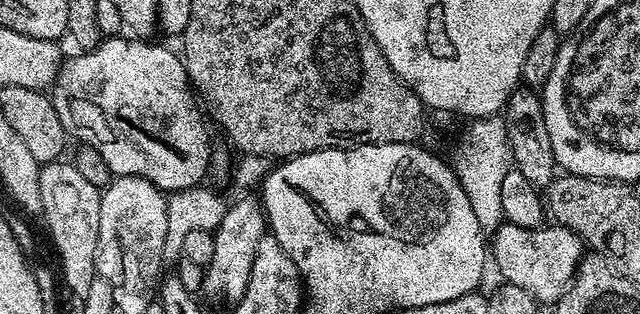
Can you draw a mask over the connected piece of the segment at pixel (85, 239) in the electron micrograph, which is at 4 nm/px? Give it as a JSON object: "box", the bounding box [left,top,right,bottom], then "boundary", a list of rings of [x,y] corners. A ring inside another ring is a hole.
{"box":[39,162,101,297],"boundary":[[[72,162],[46,163],[39,173],[40,214],[45,215],[49,235],[57,246],[61,258],[60,278],[77,294],[83,297],[91,289],[91,281],[97,274],[97,242],[99,241],[99,205],[101,191],[91,181],[86,181],[73,167]],[[65,278],[65,279],[64,279]]]}

